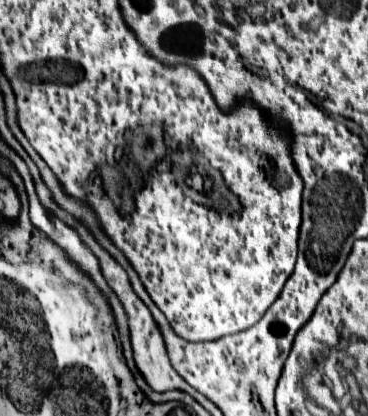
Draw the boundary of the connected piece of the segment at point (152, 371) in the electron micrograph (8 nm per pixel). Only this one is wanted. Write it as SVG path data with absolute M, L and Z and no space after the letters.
M107 279L107 283L111 285L111 289L115 291L115 295L119 297L125 313L127 313L127 323L129 323L129 335L131 335L131 349L133 349L133 361L135 367L139 369L139 373L145 377L147 385L149 383L183 383L183 379L179 375L175 375L173 367L169 365L169 359L165 355L165 347L161 341L161 333L149 313L149 309L141 303L141 299L133 293L129 279Z

